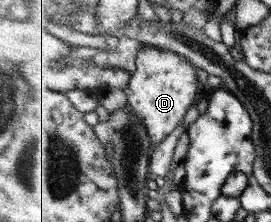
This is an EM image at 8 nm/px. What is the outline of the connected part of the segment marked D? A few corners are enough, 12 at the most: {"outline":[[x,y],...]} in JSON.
{"outline":[[139,48],[125,94],[153,149],[201,95],[172,50]]}

